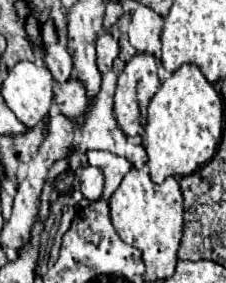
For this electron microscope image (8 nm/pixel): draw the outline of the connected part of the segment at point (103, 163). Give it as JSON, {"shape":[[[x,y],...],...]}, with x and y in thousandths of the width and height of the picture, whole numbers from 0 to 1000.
{"shape":[[[385,534],[385,562],[394,562],[394,583],[429,583],[465,611],[465,625],[473,625],[465,675],[456,675],[456,703],[473,703],[527,661],[527,640],[580,597],[580,583],[562,569],[544,569],[535,555],[491,548],[491,541]]]}

